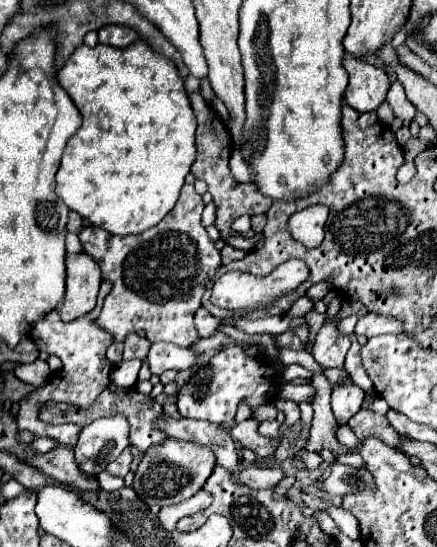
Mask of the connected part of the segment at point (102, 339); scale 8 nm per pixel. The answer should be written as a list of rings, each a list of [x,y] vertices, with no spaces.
[[[104,280],[102,286],[100,286],[100,294],[98,294],[96,308],[90,314],[86,314],[84,318],[78,318],[74,322],[62,322],[56,312],[50,312],[30,332],[30,338],[34,340],[34,344],[38,346],[40,352],[54,354],[54,356],[58,356],[62,360],[62,372],[56,374],[56,382],[48,382],[44,386],[36,388],[28,396],[28,400],[20,402],[20,412],[18,412],[16,424],[18,424],[20,430],[32,432],[36,438],[52,438],[52,440],[56,440],[56,448],[60,448],[60,446],[74,446],[82,428],[73,423],[52,425],[40,422],[38,420],[40,406],[44,402],[48,402],[48,400],[70,402],[70,404],[76,404],[76,406],[88,406],[110,384],[112,364],[106,358],[106,350],[114,342],[114,338],[112,338],[112,334],[108,334],[106,330],[102,330],[102,328],[96,326],[96,318],[100,316],[102,302],[104,302],[106,294],[110,292],[110,288],[112,288],[112,284],[108,284]]]

